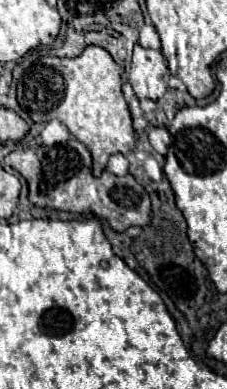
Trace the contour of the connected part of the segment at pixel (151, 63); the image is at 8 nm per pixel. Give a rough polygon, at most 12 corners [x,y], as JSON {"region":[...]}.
{"region":[[137,44],[127,76],[139,100],[163,98],[169,68],[161,50]]}

